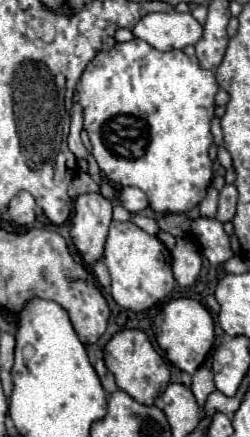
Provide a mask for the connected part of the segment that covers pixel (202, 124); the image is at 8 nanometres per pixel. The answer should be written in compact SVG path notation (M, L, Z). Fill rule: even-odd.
M134 39L128 43L116 43L112 49L108 51L100 51L86 67L86 71L80 77L80 85L78 85L78 95L80 95L80 105L84 107L84 129L90 135L92 141L92 155L98 161L100 169L108 175L110 181L120 183L120 185L132 185L138 187L142 191L146 191L148 199L150 199L150 207L154 213L162 215L162 213L186 213L192 211L204 197L206 197L206 189L210 185L210 177L212 177L212 163L210 163L210 155L208 149L212 145L212 133L210 133L210 119L214 115L214 97L218 93L218 83L212 71L204 69L196 57L186 57L182 51L172 49L172 51L158 51L154 47L150 47L146 41L142 39Z

